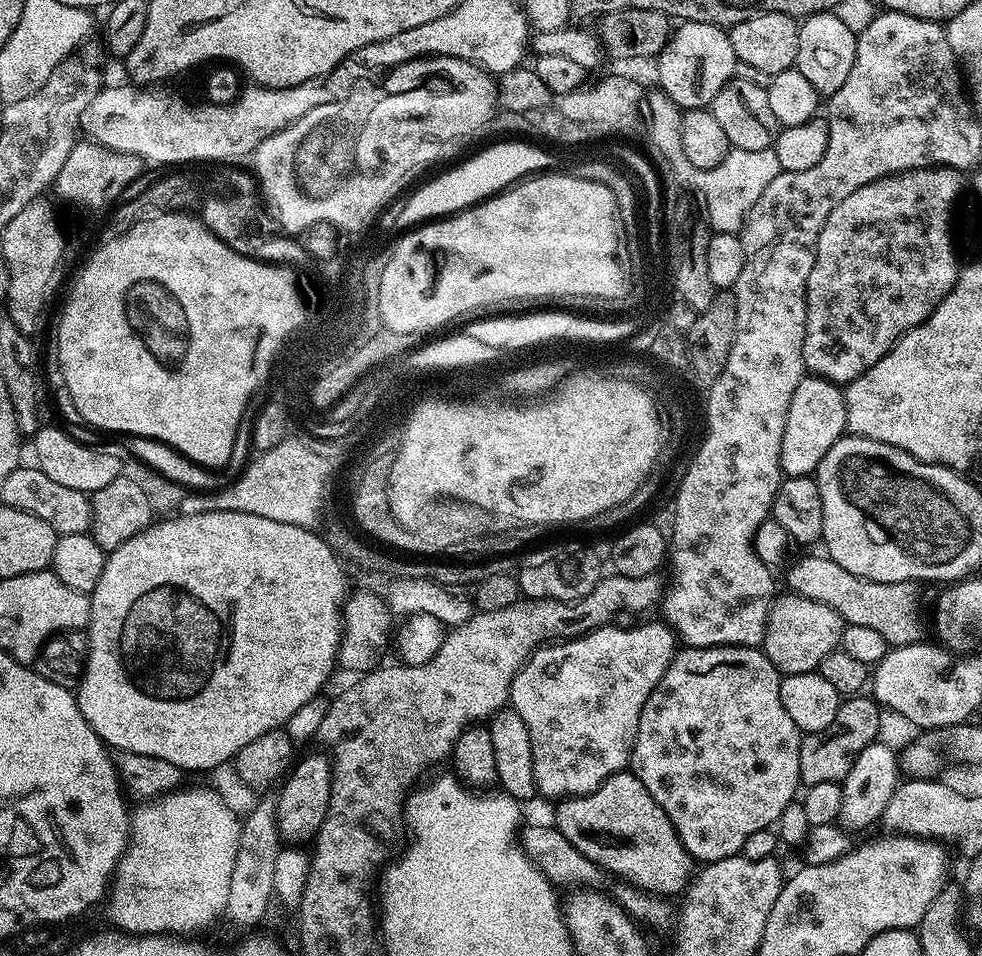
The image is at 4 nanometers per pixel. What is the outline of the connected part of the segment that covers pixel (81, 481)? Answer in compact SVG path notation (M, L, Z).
M37 428L30 444L36 451L35 463L44 471L46 478L54 478L54 482L70 486L70 490L89 494L97 492L102 490L102 486L114 482L114 478L118 478L125 471L120 448L107 448L104 444L83 444L82 441L67 436L60 428Z

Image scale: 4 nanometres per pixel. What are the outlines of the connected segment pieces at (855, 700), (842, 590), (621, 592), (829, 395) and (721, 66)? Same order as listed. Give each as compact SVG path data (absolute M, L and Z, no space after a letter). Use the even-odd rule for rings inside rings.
M871 695L847 697L841 703L838 714L834 714L834 722L826 726L826 730L809 732L800 741L798 754L798 774L804 788L818 786L818 782L834 782L840 784L850 774L850 766L854 758L866 746L877 743L879 734L879 718L881 707L872 699Z
M826 554L820 556L804 556L789 563L788 584L793 593L802 598L810 598L814 602L822 602L830 606L844 619L845 625L866 626L882 634L890 646L917 643L918 624L914 618L914 602L916 600L915 583L887 584L877 580L867 580L858 574L850 574L838 562L834 562Z
M660 572L646 574L646 578L626 578L615 574L605 575L586 594L581 600L530 600L525 599L523 602L506 608L489 607L488 612L473 611L469 620L462 625L453 627L451 631L443 637L441 648L434 654L429 661L422 662L421 665L408 665L396 662L393 668L384 668L385 666L376 666L361 675L360 680L346 694L336 700L331 701L325 710L325 718L322 720L321 728L318 733L319 739L324 739L332 747L330 759L332 769L336 771L336 808L332 808L332 816L328 816L328 828L324 828L324 836L320 836L320 848L330 846L330 856L366 856L366 872L375 873L381 867L380 857L387 854L392 848L392 843L396 840L396 831L402 828L402 807L406 798L406 793L417 783L416 779L420 776L423 768L428 768L431 764L439 762L440 758L447 759L452 755L452 748L456 745L458 734L462 734L468 725L475 722L484 722L489 718L497 715L509 703L512 694L512 683L528 657L538 648L545 640L551 638L571 638L573 636L583 636L586 632L593 632L595 628L603 628L611 625L612 620L620 611L624 612L644 612L647 608L652 608L661 603L666 591L666 580Z
M805 375L798 382L798 390L794 390L794 398L790 398L790 410L786 414L786 430L782 434L782 458L780 470L784 476L812 476L816 467L826 458L830 446L838 442L845 435L848 426L846 402L844 401L844 388L825 380L823 376Z
M683 21L667 47L660 51L659 91L671 98L677 109L708 108L712 100L736 75L737 58L728 32L721 25Z

